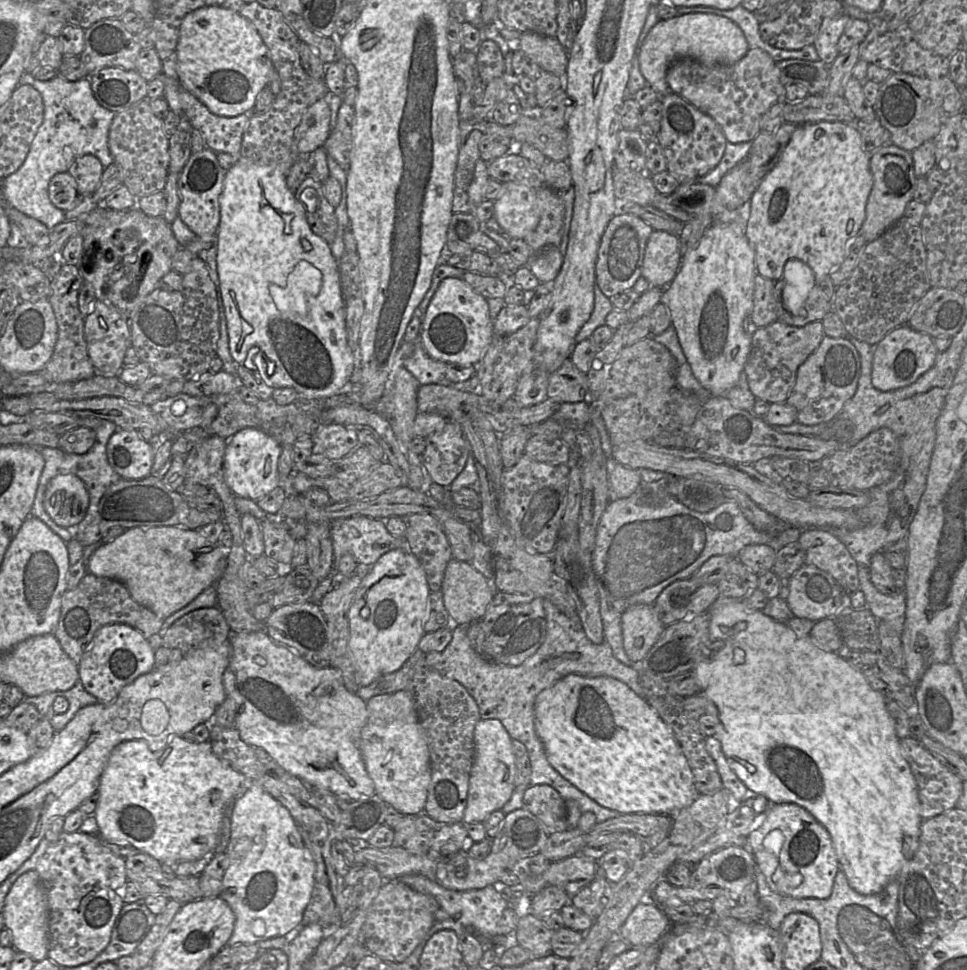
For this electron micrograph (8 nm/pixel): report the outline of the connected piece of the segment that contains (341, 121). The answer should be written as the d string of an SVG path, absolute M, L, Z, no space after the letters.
M343 102L338 111L337 123L323 148L346 172L350 167L354 107Z

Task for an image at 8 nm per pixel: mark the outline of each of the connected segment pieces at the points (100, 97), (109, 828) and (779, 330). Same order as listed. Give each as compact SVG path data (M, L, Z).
M107 67L88 75L97 102L114 113L148 98L148 82L136 70Z
M173 736L160 751L151 751L144 741L124 741L111 752L102 771L97 790L95 818L103 840L122 840L159 862L201 859L215 849L220 840L224 814L247 791L252 782L232 769L206 743L188 742Z
M781 320L758 328L751 335L751 350L744 366L750 391L756 397L771 403L784 403L793 389L799 366L818 348L824 338L821 321L803 327L790 326Z

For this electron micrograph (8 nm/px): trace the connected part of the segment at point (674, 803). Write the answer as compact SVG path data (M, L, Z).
M569 674L537 695L534 723L549 764L603 807L620 814L675 815L700 795L671 728L620 680Z

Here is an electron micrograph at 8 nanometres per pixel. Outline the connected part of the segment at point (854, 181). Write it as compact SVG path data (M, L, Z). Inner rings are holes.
M821 121L802 124L796 128L778 163L765 176L751 198L750 216L745 226L745 234L755 253L755 263L758 274L773 281L780 280L783 278L786 262L792 258L796 258L806 263L813 270L815 282L819 284L819 282L829 276L831 272L843 262L850 242L858 234L866 216L866 204L873 186L873 176L869 165L870 158L871 154L865 149L861 135L854 124Z

